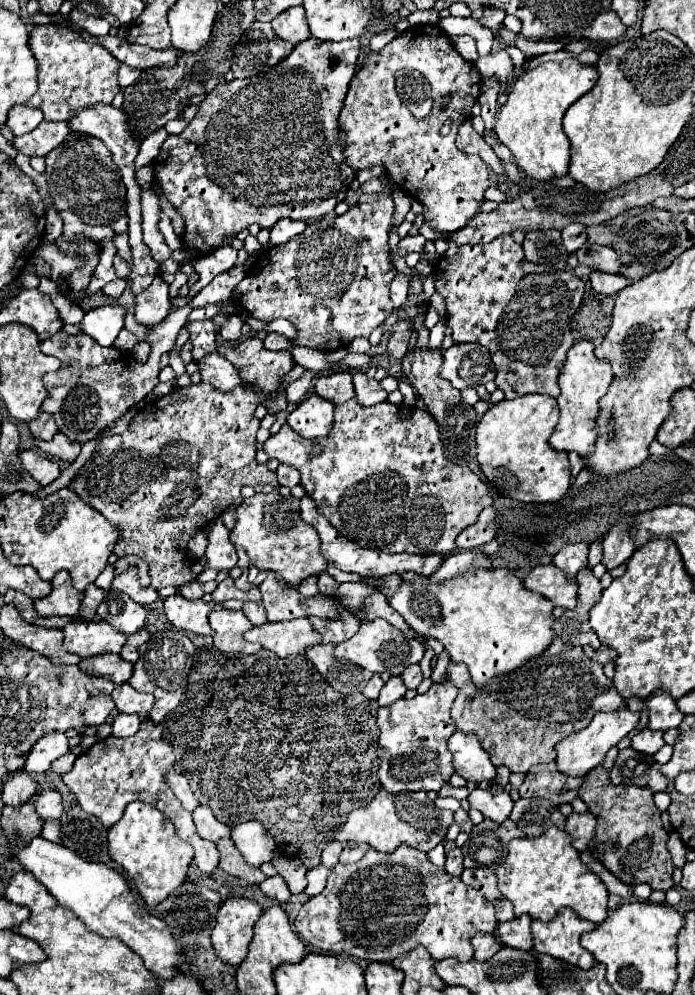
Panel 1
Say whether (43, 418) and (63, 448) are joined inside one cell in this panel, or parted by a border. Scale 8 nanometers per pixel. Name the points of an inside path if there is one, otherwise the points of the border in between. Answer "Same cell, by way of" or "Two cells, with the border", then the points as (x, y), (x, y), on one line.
Two cells, with the border (32, 439), (37, 438), (42, 439), (46, 442), (51, 441), (51, 439), (53, 439), (53, 437), (58, 432)

